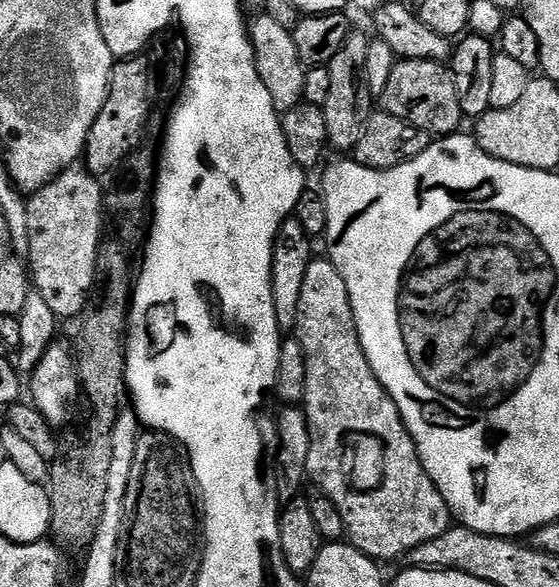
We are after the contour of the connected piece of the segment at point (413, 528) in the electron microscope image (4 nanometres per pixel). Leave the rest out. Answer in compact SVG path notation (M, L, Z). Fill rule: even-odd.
M314 259L307 267L306 278L303 279L303 289L299 294L299 311L297 315L297 327L295 330L296 340L300 341L303 351L305 352L305 362L307 363L307 391L305 392L305 400L303 408L305 410L305 418L309 424L311 431L311 452L307 455L307 477L316 488L322 489L331 499L331 503L335 503L335 507L339 507L339 515L343 519L347 530L348 544L355 546L359 551L363 551L367 556L373 558L378 563L386 563L385 561L393 561L396 557L404 558L415 547L419 547L423 543L431 543L431 539L439 539L439 535L443 535L451 527L451 514L447 503L443 499L443 495L437 490L437 484L427 475L427 471L421 462L421 456L417 454L417 448L413 442L413 436L407 431L407 427L403 423L403 419L397 410L397 404L391 399L391 395L379 383L379 379L375 375L375 371L371 371L371 363L367 359L367 355L361 346L359 339L359 331L355 323L355 315L351 307L351 295L347 295L347 283L343 283L343 275L339 275L339 271L335 271L335 267L327 259ZM349 432L353 434L376 434L380 437L385 445L384 470L383 479L379 483L379 487L369 485L365 487L362 493L356 493L355 490L349 489L350 466L343 460L341 456L346 456L346 446L341 446L341 433Z

